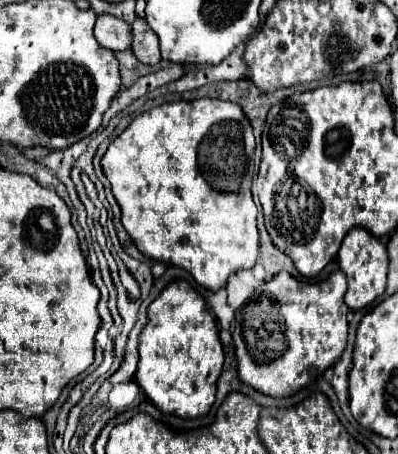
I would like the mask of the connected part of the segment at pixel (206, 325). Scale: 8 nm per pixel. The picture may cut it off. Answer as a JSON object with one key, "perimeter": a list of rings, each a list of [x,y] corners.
{"perimeter":[[[173,281],[149,305],[147,315],[149,321],[141,333],[135,381],[163,413],[177,417],[205,415],[215,401],[217,379],[225,359],[219,327],[205,299],[187,281]]]}

